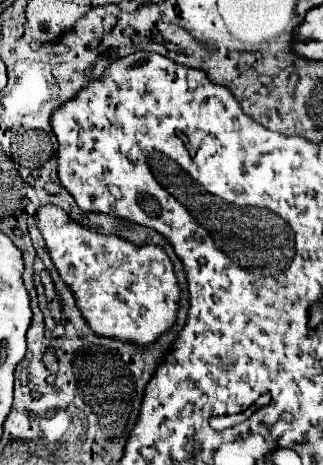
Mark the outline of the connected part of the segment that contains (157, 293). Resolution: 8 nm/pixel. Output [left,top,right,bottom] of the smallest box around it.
[37,206,179,344]

